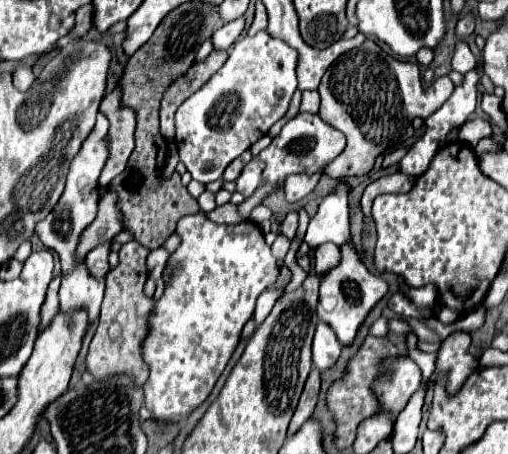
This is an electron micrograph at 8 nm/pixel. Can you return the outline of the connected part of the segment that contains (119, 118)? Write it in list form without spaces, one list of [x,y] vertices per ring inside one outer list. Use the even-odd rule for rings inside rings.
[[[115,88],[109,96],[101,102],[101,112],[109,118],[109,158],[103,166],[103,172],[99,176],[99,186],[107,188],[109,182],[121,174],[128,164],[129,157],[135,147],[133,130],[135,130],[135,114],[129,108],[121,108],[121,94],[119,88]]]

